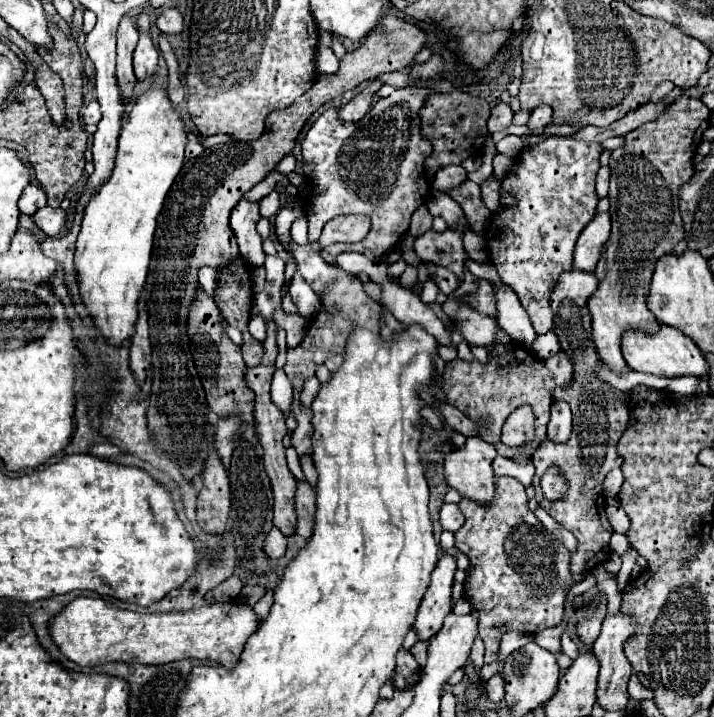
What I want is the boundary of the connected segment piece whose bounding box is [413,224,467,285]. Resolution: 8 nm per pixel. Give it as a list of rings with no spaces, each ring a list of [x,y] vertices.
[[[459,224],[457,230],[449,228],[443,234],[429,230],[429,232],[421,234],[419,238],[415,238],[415,244],[413,244],[415,254],[421,260],[449,268],[456,275],[459,285],[464,280],[463,260],[467,258],[465,250],[463,250],[461,226],[463,224]]]

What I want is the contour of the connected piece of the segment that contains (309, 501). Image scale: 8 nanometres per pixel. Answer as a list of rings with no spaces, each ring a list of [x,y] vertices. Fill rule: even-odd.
[[[299,482],[295,492],[295,508],[297,508],[297,534],[309,540],[313,536],[313,524],[315,524],[315,490],[307,482]]]

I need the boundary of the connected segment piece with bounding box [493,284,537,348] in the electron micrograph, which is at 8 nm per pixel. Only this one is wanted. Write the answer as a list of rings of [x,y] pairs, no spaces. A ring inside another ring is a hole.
[[[493,284],[493,296],[497,298],[497,322],[499,326],[515,340],[521,342],[523,346],[531,346],[533,340],[537,338],[529,316],[525,314],[517,294],[509,286],[495,286]]]

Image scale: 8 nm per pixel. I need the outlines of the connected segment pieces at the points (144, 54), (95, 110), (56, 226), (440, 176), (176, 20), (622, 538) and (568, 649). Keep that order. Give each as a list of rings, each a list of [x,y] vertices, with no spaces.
[[[141,10],[137,14],[137,28],[139,28],[139,44],[135,48],[133,68],[135,68],[135,76],[139,80],[147,80],[155,74],[157,60],[159,60],[159,52],[157,52],[153,40],[151,40],[151,34],[149,34],[151,20],[149,20],[147,10]]]
[[[91,100],[85,108],[83,108],[83,124],[99,124],[101,120],[101,110],[99,110],[99,102]]]
[[[45,206],[41,210],[37,210],[33,216],[35,226],[45,234],[45,236],[57,236],[61,232],[61,228],[65,226],[65,212],[61,208],[51,208]]]
[[[443,166],[435,172],[433,188],[441,190],[441,192],[447,192],[449,188],[455,188],[465,180],[467,180],[467,172],[465,172],[463,166]]]
[[[163,8],[157,18],[157,28],[161,34],[179,34],[183,30],[183,16],[175,8]]]
[[[614,532],[609,543],[611,552],[623,556],[629,549],[629,542],[626,539],[626,535]]]
[[[567,630],[562,633],[561,647],[562,651],[573,661],[575,661],[580,654],[577,645],[572,641]]]

